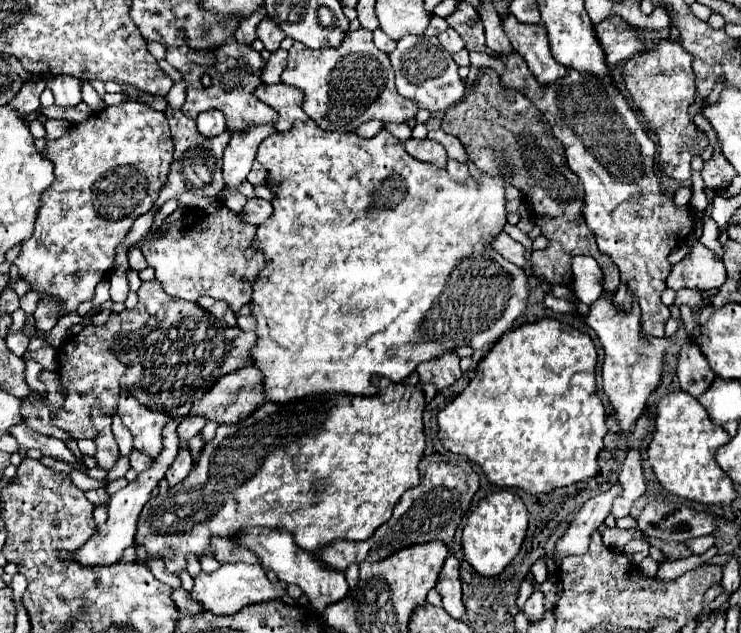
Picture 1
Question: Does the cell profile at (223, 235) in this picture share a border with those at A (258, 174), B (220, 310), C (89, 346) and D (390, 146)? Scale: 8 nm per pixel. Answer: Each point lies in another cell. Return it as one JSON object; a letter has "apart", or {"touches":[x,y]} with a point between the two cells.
{"A":"apart","B":{"touches":[218,299]},"C":{"touches":[172,295]},"D":{"touches":[261,272]}}

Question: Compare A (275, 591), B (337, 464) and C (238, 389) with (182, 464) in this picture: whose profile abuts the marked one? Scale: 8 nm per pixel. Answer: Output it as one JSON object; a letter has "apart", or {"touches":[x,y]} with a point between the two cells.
{"A":"apart","B":{"touches":[187,474]},"C":"apart"}

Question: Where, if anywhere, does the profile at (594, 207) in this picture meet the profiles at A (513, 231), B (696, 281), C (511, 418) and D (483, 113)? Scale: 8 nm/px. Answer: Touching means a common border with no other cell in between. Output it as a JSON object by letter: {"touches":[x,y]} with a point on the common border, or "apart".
{"A":"apart","B":{"touches":[668,275]},"C":"apart","D":{"touches":[571,171]}}

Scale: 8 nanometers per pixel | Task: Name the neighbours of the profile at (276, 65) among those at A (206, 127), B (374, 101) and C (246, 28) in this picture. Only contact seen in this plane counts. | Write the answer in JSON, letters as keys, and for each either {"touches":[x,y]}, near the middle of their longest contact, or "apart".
{"A":"apart","B":{"touches":[285,66]},"C":"apart"}

